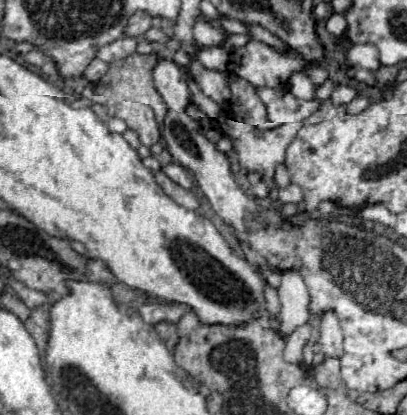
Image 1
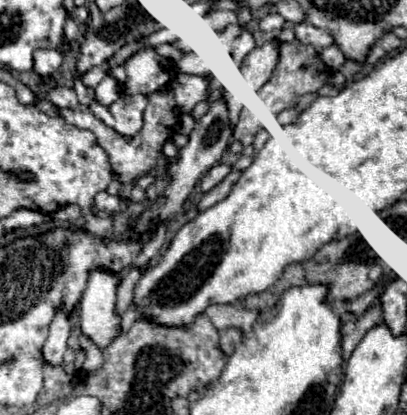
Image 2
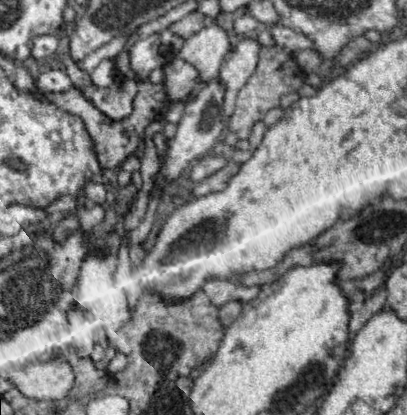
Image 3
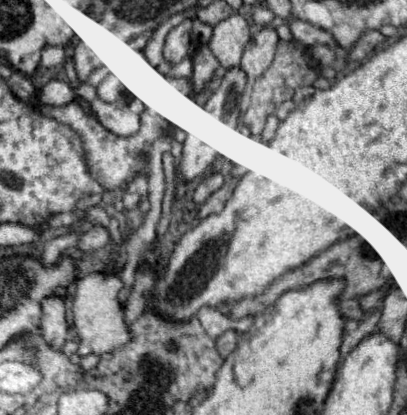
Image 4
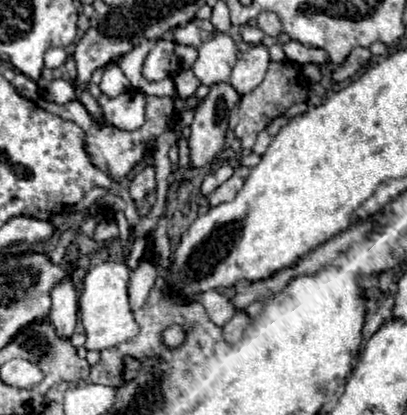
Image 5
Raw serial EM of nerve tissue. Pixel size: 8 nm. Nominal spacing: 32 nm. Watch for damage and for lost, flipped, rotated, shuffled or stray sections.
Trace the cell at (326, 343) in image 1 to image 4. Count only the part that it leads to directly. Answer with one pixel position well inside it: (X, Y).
(55, 324)

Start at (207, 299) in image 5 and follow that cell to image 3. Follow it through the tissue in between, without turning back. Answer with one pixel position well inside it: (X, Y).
(220, 293)

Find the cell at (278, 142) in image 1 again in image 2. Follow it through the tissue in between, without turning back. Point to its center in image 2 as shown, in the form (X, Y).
(132, 157)

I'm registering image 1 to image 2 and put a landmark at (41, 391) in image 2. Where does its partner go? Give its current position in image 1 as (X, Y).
(342, 376)

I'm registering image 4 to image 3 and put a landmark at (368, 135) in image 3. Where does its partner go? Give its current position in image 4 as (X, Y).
(383, 132)

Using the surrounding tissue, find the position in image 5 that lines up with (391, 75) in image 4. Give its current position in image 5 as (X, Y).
(383, 93)

